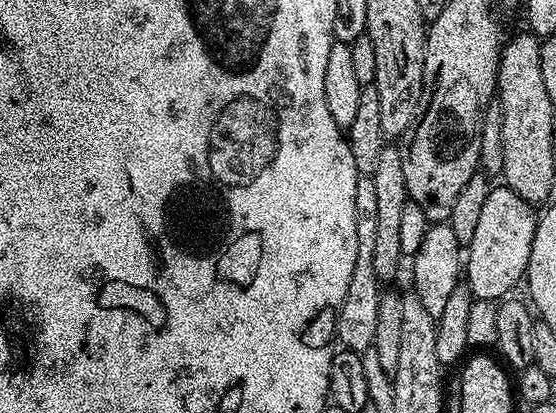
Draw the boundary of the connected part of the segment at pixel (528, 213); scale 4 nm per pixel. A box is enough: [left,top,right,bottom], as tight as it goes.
[463,186,538,302]

